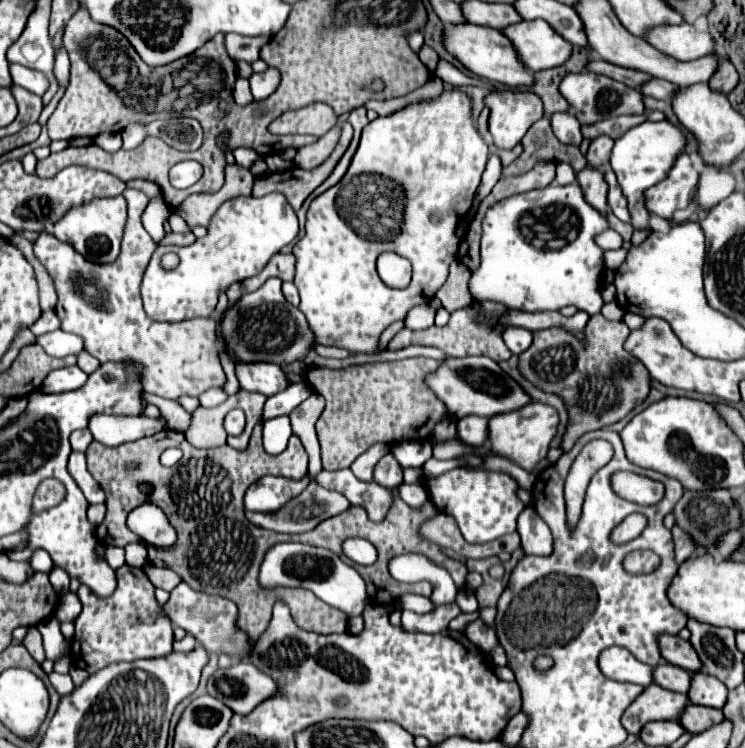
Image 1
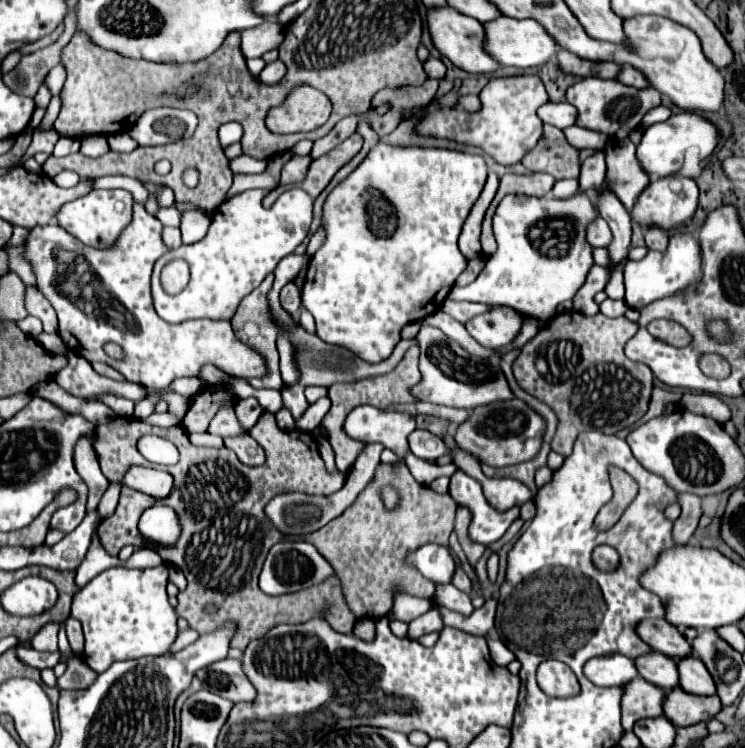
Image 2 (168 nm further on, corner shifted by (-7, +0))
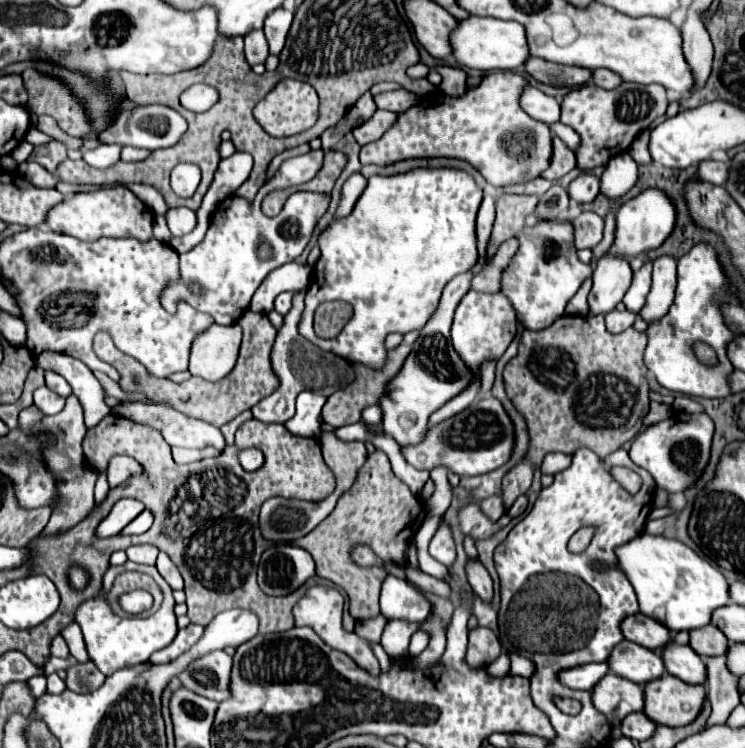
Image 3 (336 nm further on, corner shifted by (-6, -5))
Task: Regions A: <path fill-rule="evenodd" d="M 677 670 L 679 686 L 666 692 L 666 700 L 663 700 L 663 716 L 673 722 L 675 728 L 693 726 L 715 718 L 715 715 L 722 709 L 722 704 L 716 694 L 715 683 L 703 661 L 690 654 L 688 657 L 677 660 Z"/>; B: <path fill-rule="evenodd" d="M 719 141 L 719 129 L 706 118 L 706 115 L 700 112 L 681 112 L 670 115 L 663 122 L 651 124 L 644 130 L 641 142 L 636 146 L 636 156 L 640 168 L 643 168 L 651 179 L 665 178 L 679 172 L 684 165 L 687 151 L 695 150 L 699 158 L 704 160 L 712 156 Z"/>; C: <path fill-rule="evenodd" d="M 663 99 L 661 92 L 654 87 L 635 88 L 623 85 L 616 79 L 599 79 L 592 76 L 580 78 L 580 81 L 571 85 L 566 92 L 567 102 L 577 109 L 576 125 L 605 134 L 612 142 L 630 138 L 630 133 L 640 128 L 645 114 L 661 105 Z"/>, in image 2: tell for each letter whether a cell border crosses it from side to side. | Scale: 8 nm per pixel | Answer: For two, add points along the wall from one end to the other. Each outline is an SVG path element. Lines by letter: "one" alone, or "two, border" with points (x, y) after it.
A: two, border (679, 687), (696, 695), (715, 694)
B: one
C: one

